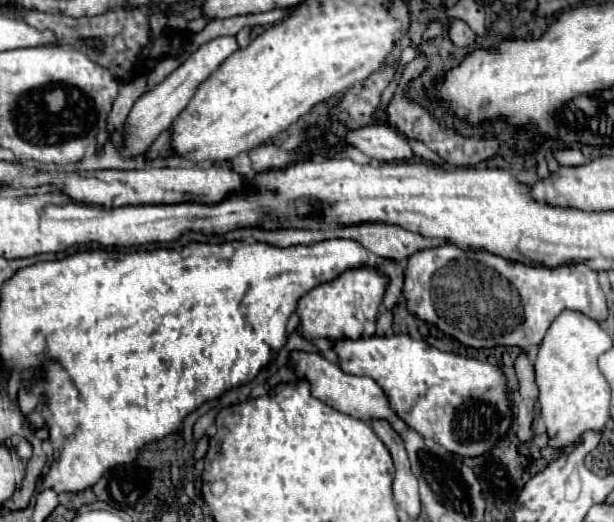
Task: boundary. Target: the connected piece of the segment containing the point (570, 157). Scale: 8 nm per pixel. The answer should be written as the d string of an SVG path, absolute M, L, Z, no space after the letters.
M558 149L552 155L560 165L566 165L566 167L578 167L586 163L586 157L582 155L580 149Z

